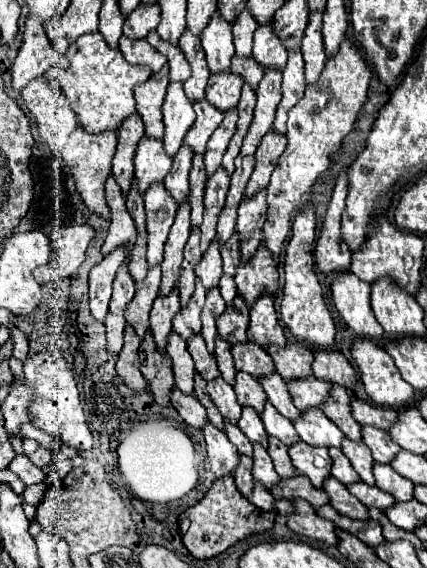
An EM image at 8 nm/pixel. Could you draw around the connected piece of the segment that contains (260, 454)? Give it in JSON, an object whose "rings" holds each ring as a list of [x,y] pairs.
{"rings":[[[254,444],[254,456],[252,458],[254,458],[254,472],[252,472],[254,474],[254,480],[260,482],[270,492],[270,488],[274,484],[278,484],[280,476],[276,474],[276,470],[272,466],[272,460],[270,460],[270,456],[266,452],[266,448],[262,448],[260,444]]]}

